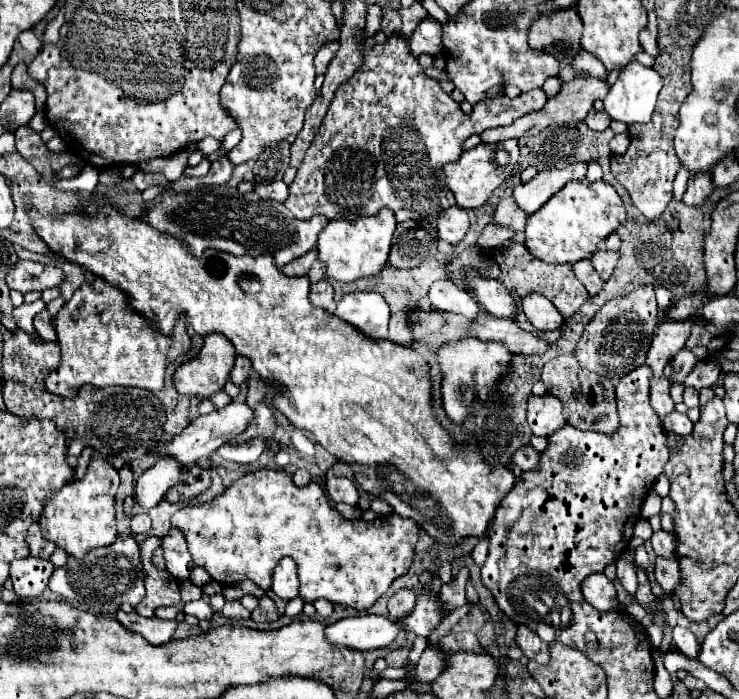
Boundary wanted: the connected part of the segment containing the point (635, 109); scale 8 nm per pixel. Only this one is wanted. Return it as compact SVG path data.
M639 62L629 64L617 76L617 82L605 96L605 112L619 122L637 124L649 122L655 110L657 94L661 90L661 76L655 68Z

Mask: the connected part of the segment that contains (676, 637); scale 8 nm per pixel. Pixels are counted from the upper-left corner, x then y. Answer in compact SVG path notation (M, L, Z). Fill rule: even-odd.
M675 626L673 628L673 642L679 646L679 650L687 656L687 658L697 658L699 650L701 650L701 644L697 640L697 636L687 630L687 628L681 628L681 626Z

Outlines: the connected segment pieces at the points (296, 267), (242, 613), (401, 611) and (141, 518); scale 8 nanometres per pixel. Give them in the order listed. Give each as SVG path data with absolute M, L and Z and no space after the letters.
M311 250L311 252L307 252L307 254L303 254L299 260L293 260L291 264L283 266L281 270L283 270L285 274L291 274L291 276L305 276L315 260L317 260L317 252Z
M239 600L227 602L221 614L223 614L225 618L229 618L229 620L235 620L235 622L241 622L241 620L251 618L251 612L249 612L249 610L245 610L245 608L241 606L241 602L239 602Z
M399 588L399 590L389 598L389 604L387 604L389 616L391 616L393 620L399 620L399 618L407 616L407 612L411 612L413 606L415 606L415 596L417 596L417 592L415 592L413 588Z
M137 514L131 518L129 522L129 530L131 534L139 534L139 532L147 532L151 528L151 522L149 522L149 516L147 514Z

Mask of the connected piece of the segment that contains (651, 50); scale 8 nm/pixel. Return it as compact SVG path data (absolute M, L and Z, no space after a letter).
M651 10L649 12L649 24L647 28L641 32L639 40L641 40L641 46L647 54L653 54L653 56L659 56L659 46L657 46L657 18L655 18L655 12Z

